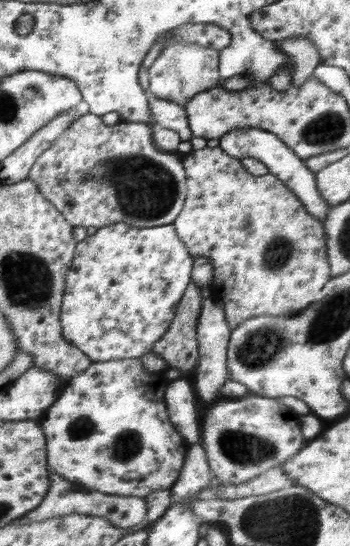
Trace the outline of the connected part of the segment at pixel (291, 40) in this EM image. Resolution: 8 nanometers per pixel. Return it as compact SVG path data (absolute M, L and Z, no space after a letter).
M288 37L273 42L275 47L281 49L285 57L293 63L292 86L301 86L306 79L309 79L311 72L316 65L321 64L319 52L311 42L310 37Z

